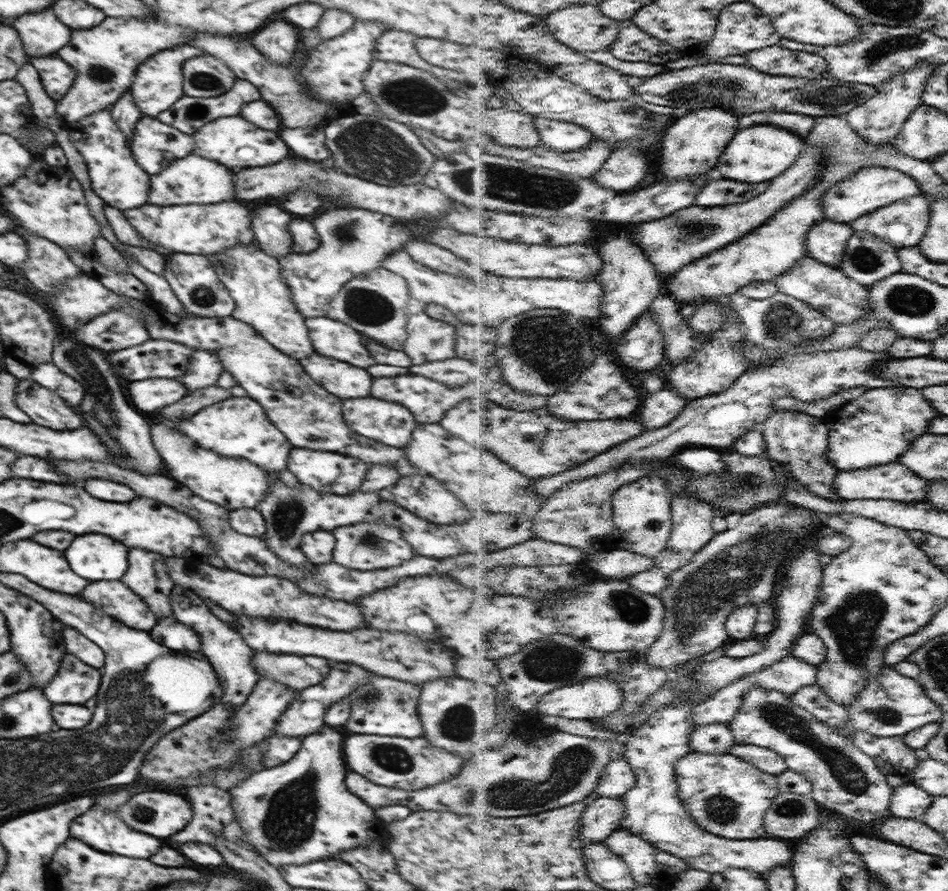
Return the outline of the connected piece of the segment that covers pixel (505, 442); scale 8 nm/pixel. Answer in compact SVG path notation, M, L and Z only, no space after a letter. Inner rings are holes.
M486 398L458 403L443 414L439 424L448 434L468 444L491 447L504 462L535 479L568 472L647 431L639 418L576 421L558 417L548 405L538 410L514 410Z

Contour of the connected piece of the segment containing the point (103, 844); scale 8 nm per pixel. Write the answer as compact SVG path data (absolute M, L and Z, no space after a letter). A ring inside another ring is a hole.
M90 810L82 816L78 816L70 824L70 835L72 838L78 838L80 842L92 844L92 848L96 848L96 850L102 850L102 852L108 852L108 854L130 856L130 858L150 858L162 846L160 838L152 838L148 834L136 832L136 830L128 828L114 812L104 812L104 810Z

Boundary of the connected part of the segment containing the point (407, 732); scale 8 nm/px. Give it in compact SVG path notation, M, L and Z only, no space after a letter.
M372 675L365 684L348 693L350 718L346 728L354 734L378 734L378 736L402 736L402 738L422 737L422 723L419 721L418 698L420 686L380 675Z

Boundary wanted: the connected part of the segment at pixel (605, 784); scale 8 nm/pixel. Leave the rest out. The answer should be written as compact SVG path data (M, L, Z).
M624 756L608 765L597 792L602 797L624 798L637 785L637 782L637 771L633 769L633 763Z

